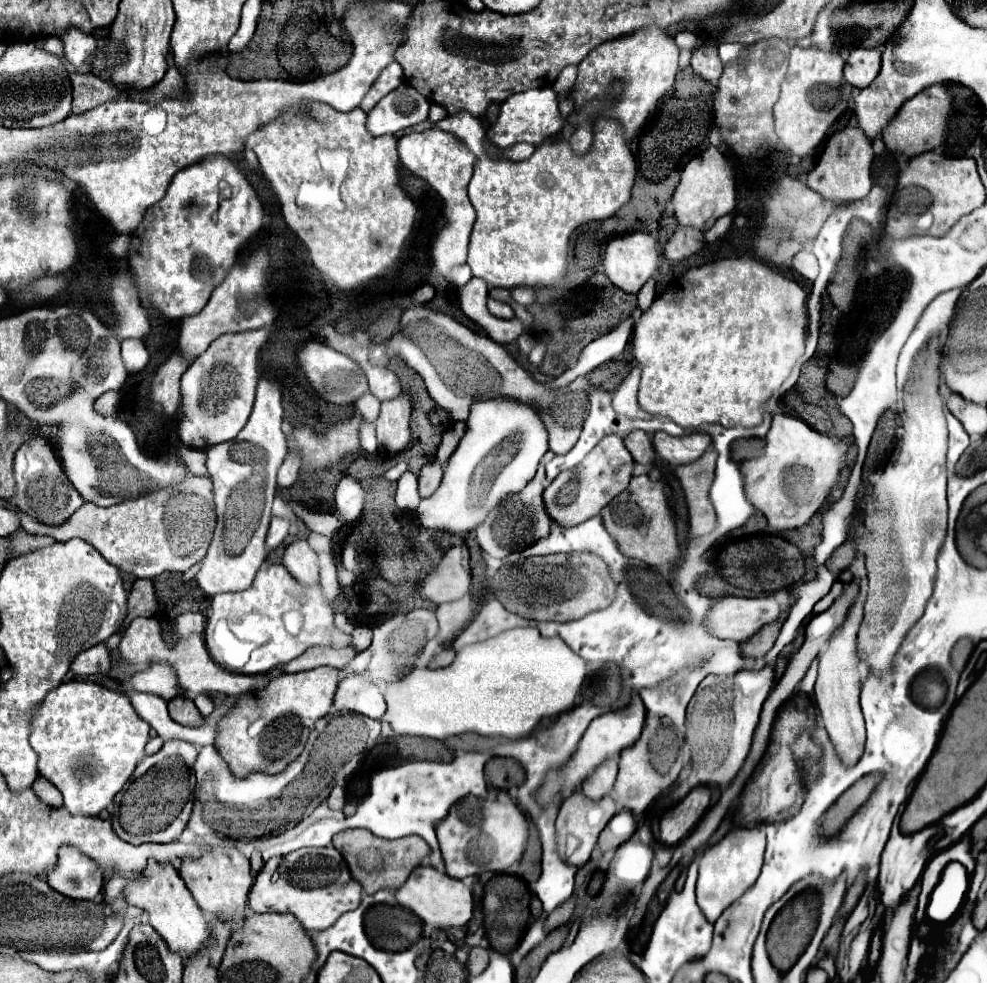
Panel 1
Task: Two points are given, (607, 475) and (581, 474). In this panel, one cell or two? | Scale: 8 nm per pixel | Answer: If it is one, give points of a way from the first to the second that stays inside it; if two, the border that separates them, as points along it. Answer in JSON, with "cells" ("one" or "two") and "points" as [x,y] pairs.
{"cells":"one","points":[[603,480]]}

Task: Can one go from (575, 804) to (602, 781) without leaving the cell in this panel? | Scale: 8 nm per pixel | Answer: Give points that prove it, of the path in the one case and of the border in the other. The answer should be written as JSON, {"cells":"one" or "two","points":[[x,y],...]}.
{"cells":"two","points":[[581,790],[582,793],[592,801],[601,801],[604,797],[612,795]]}

